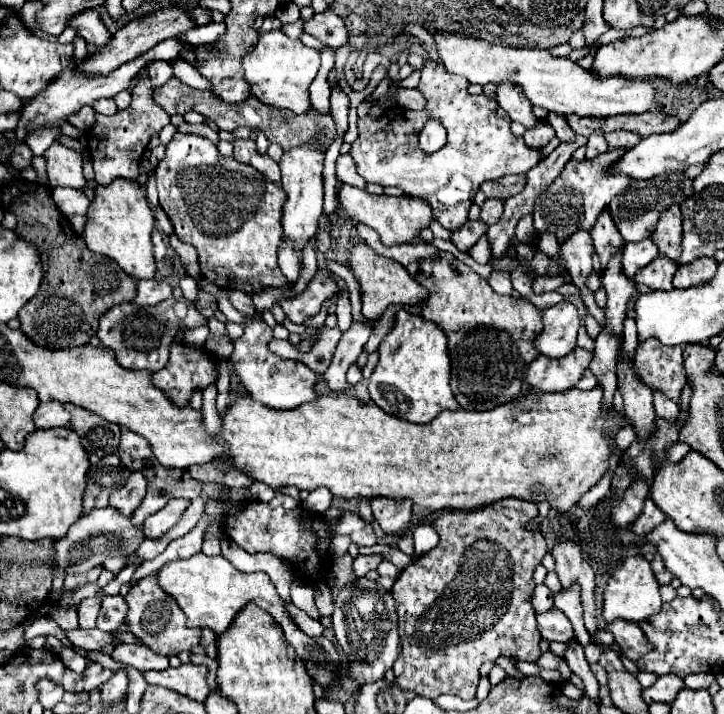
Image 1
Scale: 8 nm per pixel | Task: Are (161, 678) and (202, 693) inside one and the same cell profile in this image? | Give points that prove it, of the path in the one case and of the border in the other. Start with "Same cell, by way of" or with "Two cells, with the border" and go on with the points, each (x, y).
Same cell, by way of (184, 680)

